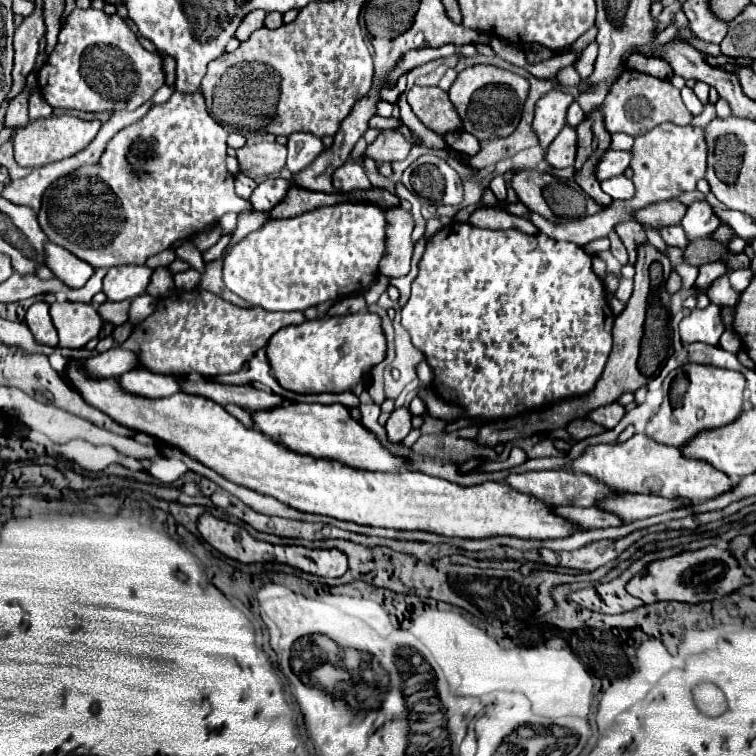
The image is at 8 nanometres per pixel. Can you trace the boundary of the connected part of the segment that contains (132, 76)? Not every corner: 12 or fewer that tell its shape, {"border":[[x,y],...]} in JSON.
{"border":[[74,9],[38,71],[60,109],[134,111],[164,85],[120,15]]}

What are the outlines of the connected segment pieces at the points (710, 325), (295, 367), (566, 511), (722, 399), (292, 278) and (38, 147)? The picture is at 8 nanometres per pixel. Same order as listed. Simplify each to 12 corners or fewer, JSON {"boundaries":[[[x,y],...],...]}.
{"boundaries":[[[710,303],[680,321],[684,343],[718,345],[720,307]],[[376,313],[272,335],[278,383],[342,393],[386,357]],[[558,507],[584,529],[618,527],[618,515],[600,507]],[[688,363],[664,379],[646,435],[684,447],[742,413],[738,371]],[[372,203],[270,219],[224,257],[254,307],[306,311],[368,289]],[[72,115],[30,121],[14,137],[20,167],[82,151],[100,121]]]}

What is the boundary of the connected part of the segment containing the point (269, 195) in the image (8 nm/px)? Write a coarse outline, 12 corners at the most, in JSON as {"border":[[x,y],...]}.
{"border":[[266,179],[248,201],[254,211],[272,211],[292,183]]}

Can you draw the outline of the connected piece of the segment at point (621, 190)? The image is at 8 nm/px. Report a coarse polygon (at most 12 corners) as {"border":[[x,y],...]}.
{"border":[[624,175],[602,183],[614,201],[634,197],[634,183]]}

